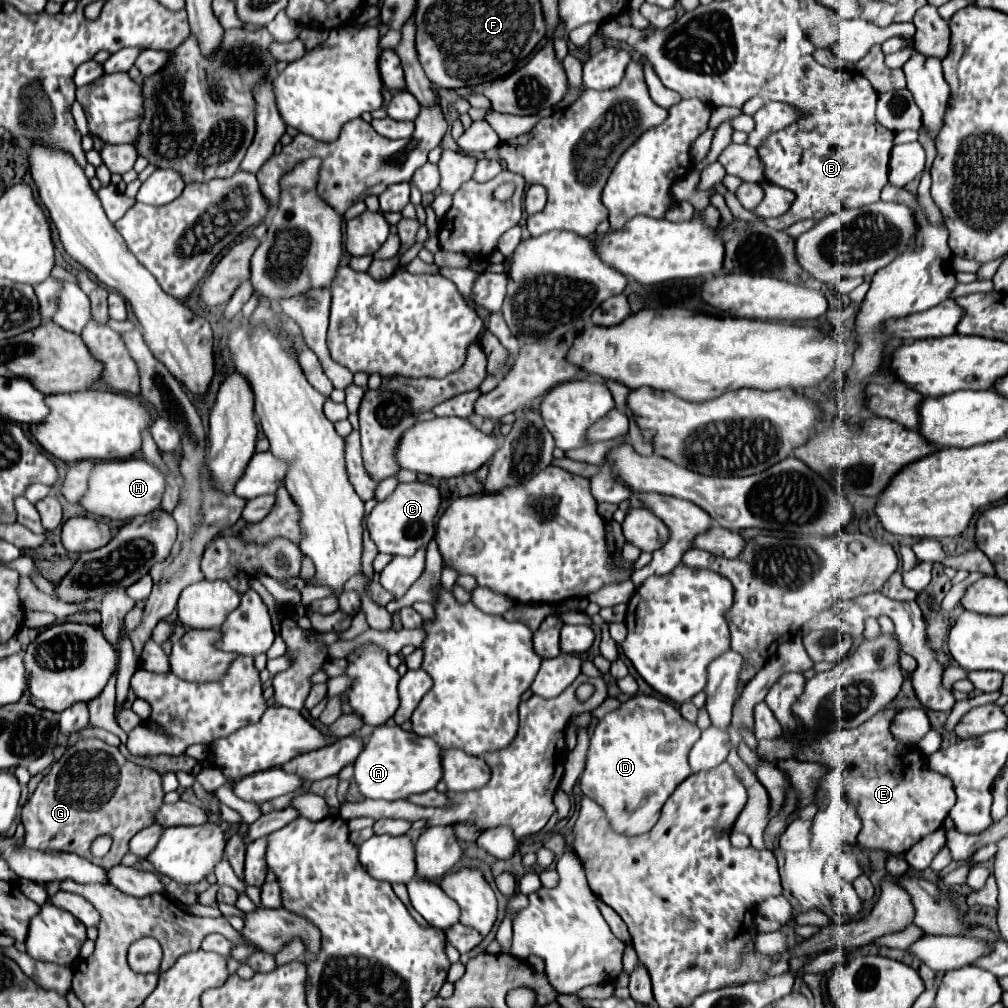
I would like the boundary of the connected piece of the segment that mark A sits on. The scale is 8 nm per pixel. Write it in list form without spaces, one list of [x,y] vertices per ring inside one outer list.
[[[378,726],[354,764],[354,780],[364,798],[400,800],[436,788],[442,780],[440,746],[432,738],[422,738],[398,726]]]

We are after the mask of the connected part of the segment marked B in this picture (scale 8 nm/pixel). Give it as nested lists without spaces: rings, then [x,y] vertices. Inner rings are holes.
[[[806,56],[804,64],[796,64],[794,68],[784,70],[776,78],[772,78],[764,86],[762,98],[786,102],[802,112],[802,118],[796,120],[798,126],[778,130],[758,146],[760,160],[766,168],[766,180],[796,194],[790,210],[778,218],[764,220],[766,226],[774,230],[786,230],[788,226],[804,218],[822,220],[826,218],[826,214],[834,214],[840,208],[860,208],[880,200],[880,190],[888,182],[888,158],[894,146],[894,134],[878,124],[874,116],[874,100],[878,98],[878,94],[862,74],[824,68],[812,56]]]

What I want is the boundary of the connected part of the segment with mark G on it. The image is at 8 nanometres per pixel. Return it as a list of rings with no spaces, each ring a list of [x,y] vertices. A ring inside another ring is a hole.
[[[84,738],[52,764],[34,796],[22,808],[20,820],[26,828],[24,844],[36,850],[74,852],[108,870],[128,854],[132,836],[152,824],[156,810],[162,806],[162,798],[164,792],[158,772],[132,764],[116,746],[108,746],[100,738]],[[100,834],[110,834],[114,846],[104,858],[94,858],[90,844]]]

